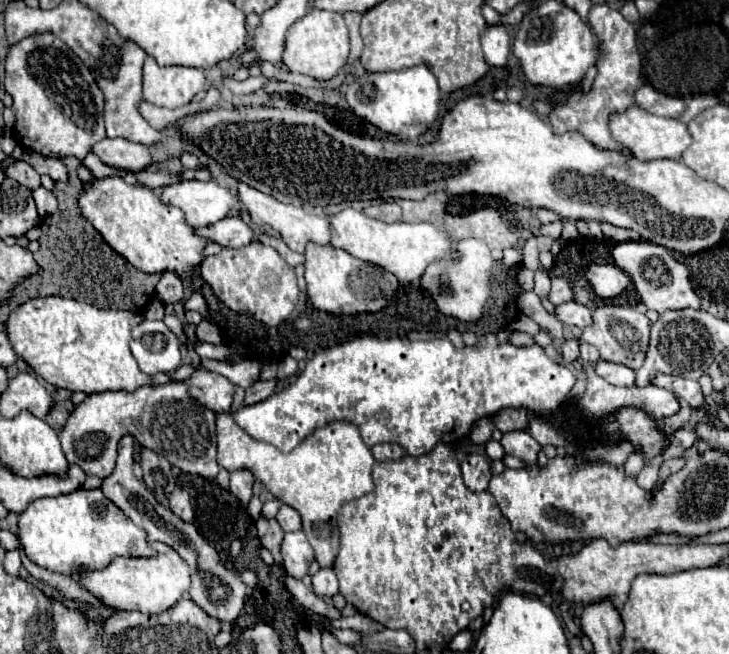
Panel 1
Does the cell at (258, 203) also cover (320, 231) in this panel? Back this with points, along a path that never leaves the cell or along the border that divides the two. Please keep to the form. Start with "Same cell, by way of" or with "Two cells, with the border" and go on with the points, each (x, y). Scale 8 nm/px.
Same cell, by way of (286, 225)

